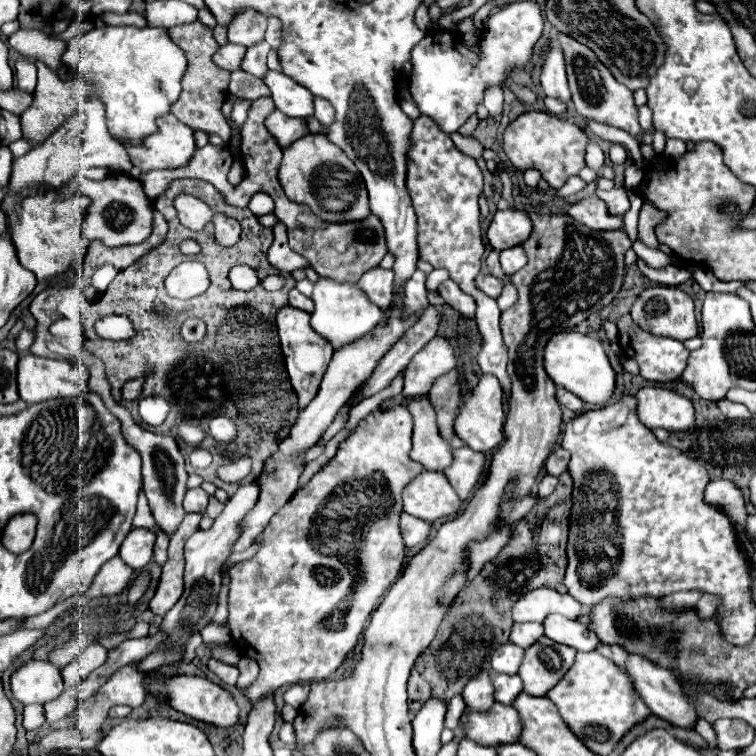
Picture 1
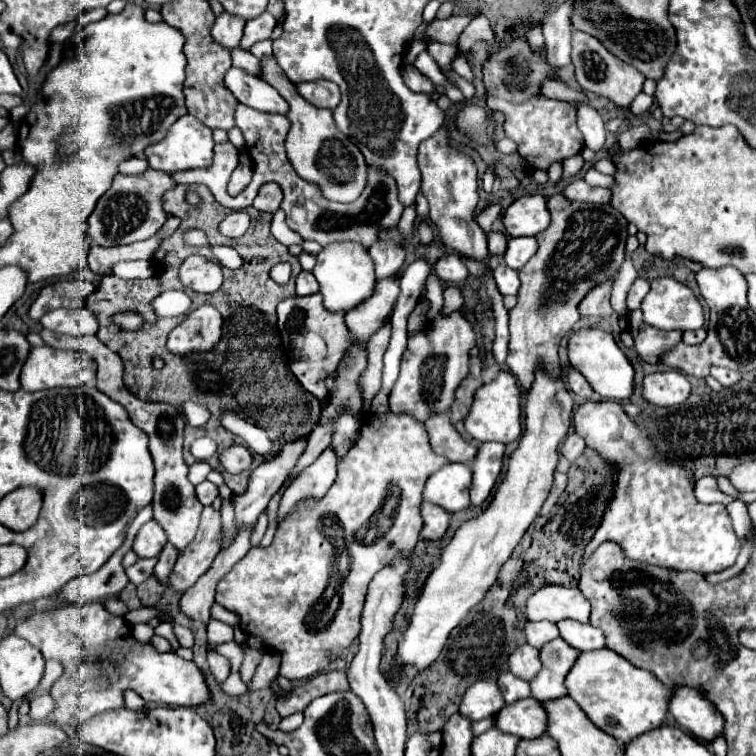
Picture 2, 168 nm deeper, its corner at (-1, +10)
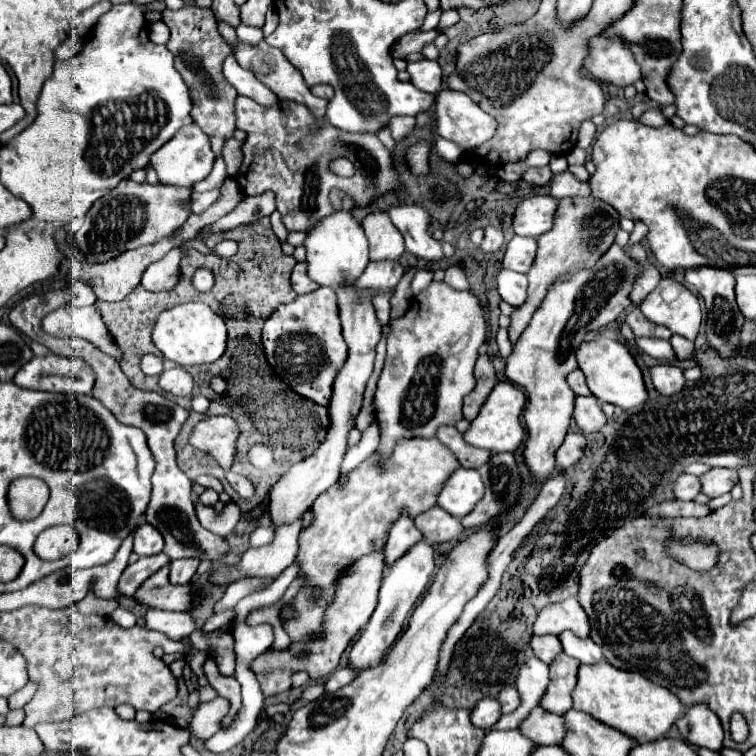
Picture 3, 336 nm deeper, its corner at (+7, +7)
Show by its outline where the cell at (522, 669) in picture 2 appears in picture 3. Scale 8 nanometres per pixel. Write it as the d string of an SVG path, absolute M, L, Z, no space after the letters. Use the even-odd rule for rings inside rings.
M529 657L517 677L517 691L521 695L521 705L511 715L503 715L495 729L517 729L523 719L535 709L547 691L549 685L549 667L537 657Z

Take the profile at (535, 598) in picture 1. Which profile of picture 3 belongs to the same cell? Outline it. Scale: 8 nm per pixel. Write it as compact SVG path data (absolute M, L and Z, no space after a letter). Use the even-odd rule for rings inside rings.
M575 597L549 605L539 611L533 625L535 635L559 635L563 631L573 631L577 637L589 637L589 619Z

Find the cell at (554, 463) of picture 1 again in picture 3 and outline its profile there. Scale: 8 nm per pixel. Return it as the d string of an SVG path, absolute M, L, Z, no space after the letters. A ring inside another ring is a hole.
M567 433L563 445L559 447L559 451L555 453L557 459L557 467L559 469L567 469L571 465L575 465L581 457L583 457L583 449L585 449L585 437L581 433Z

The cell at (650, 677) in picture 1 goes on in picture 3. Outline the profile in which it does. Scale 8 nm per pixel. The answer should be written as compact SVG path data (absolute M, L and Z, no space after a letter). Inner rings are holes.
M693 705L685 717L677 721L677 729L683 739L695 747L707 747L719 751L723 745L723 729L719 717L707 705Z

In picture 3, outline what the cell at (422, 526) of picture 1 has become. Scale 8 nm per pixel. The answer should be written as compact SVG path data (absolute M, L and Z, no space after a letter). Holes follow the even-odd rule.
M431 507L429 511L415 517L415 525L423 533L423 537L431 543L451 541L465 531L461 521L441 507Z

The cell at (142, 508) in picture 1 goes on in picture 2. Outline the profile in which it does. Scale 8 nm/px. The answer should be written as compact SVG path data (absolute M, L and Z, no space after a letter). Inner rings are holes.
M145 506L143 510L139 510L135 522L129 526L127 542L123 544L123 548L119 548L95 574L79 576L79 578L73 578L71 582L67 582L65 588L57 596L61 600L65 600L65 602L87 604L87 602L91 602L95 598L121 592L127 586L127 582L129 582L127 576L125 576L125 568L121 566L121 558L123 558L123 554L127 550L131 550L131 542L133 542L133 536L137 534L139 526L143 526L151 518L153 518L151 506Z

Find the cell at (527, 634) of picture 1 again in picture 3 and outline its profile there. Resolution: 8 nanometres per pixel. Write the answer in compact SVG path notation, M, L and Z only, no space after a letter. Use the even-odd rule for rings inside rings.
M547 635L547 637L533 637L531 639L531 647L533 647L533 653L535 653L535 657L539 657L543 663L551 663L551 661L555 661L555 657L563 651L563 647L559 645L559 639L557 637L551 637L551 635Z

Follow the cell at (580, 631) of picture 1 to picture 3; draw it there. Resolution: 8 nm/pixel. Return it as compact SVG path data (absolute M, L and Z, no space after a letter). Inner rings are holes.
M571 631L559 635L561 643L563 643L563 651L577 659L579 663L585 663L585 665L593 665L593 663L599 663L603 661L603 653L599 649L597 643L593 643L591 639L581 639L577 635L573 635Z

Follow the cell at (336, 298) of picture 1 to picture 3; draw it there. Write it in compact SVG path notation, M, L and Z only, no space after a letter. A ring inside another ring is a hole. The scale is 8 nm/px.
M339 209L327 215L323 221L319 221L319 225L311 227L307 231L305 247L309 277L319 285L327 285L333 289L341 283L353 283L355 279L359 279L359 273L363 273L363 269L369 263L369 243L363 233L363 227L347 209Z

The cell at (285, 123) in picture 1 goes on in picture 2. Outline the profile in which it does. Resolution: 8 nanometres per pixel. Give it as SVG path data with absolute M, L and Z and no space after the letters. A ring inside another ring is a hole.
M231 68L225 74L225 86L245 106L251 106L261 112L287 114L287 100L271 84L249 76L239 68Z

